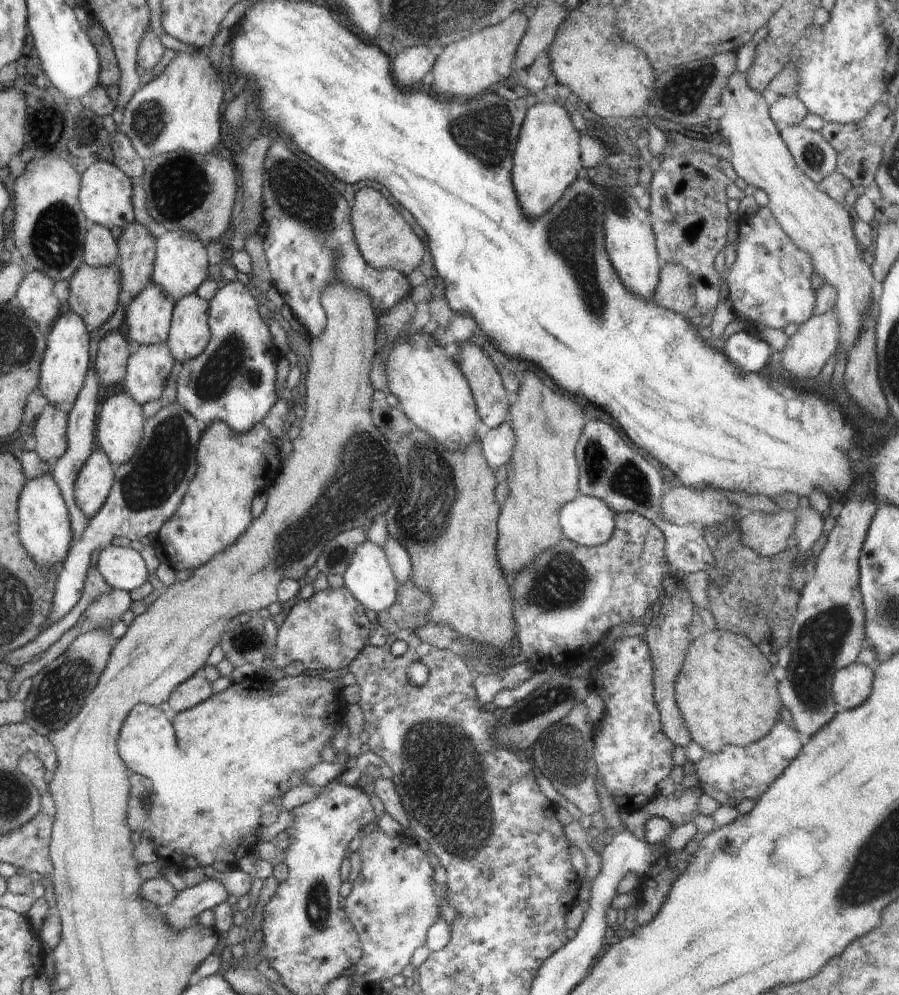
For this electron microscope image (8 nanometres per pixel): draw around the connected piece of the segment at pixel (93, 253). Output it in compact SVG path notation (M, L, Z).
M94 223L87 232L87 250L84 251L84 262L91 267L115 264L118 247L108 227Z

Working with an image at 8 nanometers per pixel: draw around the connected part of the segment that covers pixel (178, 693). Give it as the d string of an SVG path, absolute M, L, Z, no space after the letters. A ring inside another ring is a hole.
M196 672L188 680L179 684L169 696L172 714L179 713L208 700L212 696L212 684L201 672Z

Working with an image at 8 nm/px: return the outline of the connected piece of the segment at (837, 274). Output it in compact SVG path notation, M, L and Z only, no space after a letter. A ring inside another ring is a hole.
M734 71L726 81L726 86L720 93L721 104L724 104L724 115L719 118L720 134L723 140L732 149L730 162L736 174L747 181L747 184L754 184L769 196L768 208L771 214L776 217L784 232L792 238L798 248L806 251L811 256L815 272L822 276L826 283L830 283L837 292L834 311L837 312L837 323L839 324L839 349L841 346L847 350L855 343L859 335L859 328L863 327L863 314L867 311L872 300L872 284L874 284L871 268L862 260L860 243L854 235L852 217L848 215L849 209L832 200L823 189L810 180L799 169L791 152L782 140L780 130L774 124L769 115L769 106L762 93L756 92L749 87L747 71Z

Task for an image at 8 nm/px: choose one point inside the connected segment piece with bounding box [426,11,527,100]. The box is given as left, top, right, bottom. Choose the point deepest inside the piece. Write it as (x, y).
(484, 58)

